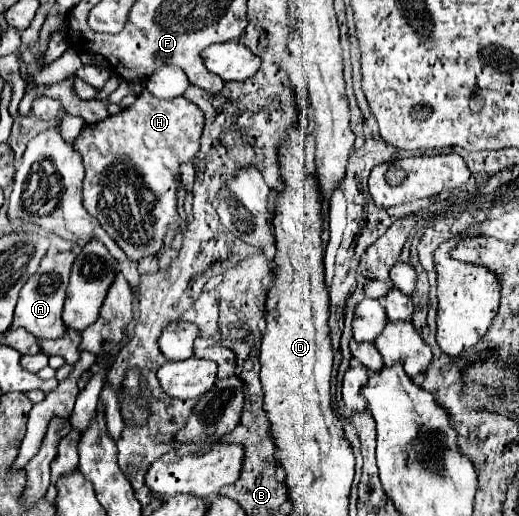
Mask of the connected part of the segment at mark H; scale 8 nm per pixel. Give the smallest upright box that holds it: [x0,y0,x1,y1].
[77,89,203,261]

